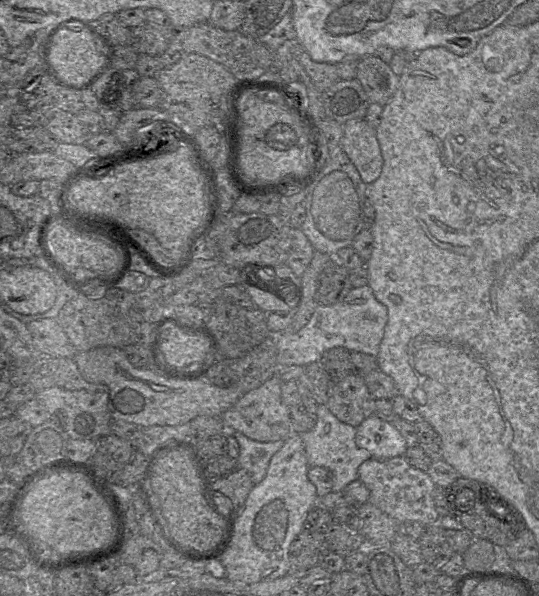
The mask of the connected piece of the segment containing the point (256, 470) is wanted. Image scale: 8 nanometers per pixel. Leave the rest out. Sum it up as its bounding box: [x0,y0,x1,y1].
[231,432,284,484]

